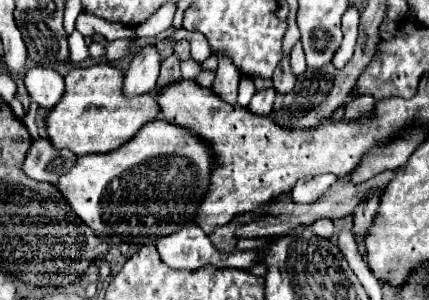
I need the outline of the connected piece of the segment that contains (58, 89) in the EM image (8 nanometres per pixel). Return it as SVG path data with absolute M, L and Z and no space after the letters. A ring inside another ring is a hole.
M50 68L28 70L24 82L26 82L26 88L28 88L32 100L46 110L52 110L66 92L64 78Z

